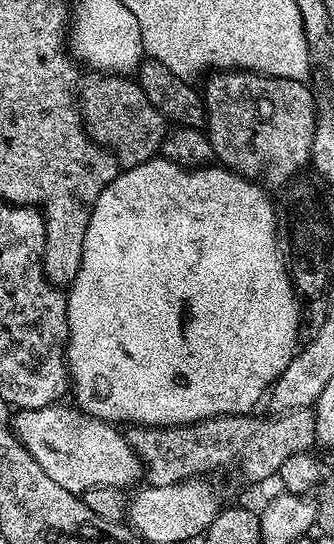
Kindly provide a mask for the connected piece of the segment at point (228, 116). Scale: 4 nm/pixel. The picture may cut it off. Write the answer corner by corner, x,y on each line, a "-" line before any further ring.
219,70
214,74
208,75
206,80
207,85
201,88
204,110
206,112
205,131
211,143
211,149
215,151
215,160
222,167
231,169
238,176
244,176
247,180
263,181
268,185
279,184
278,186
290,184
292,180
296,179
302,173
299,171
303,167
308,167
311,159
311,143
314,140
317,113
315,114
315,96
306,88
308,85
304,81
277,78
276,76
261,76
258,72
244,72
242,70

